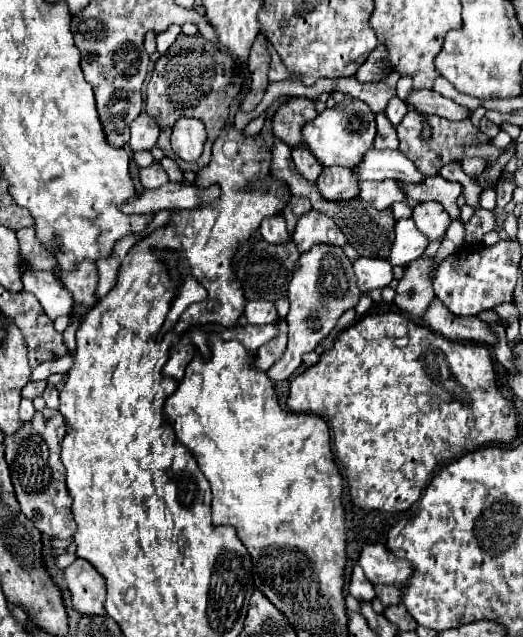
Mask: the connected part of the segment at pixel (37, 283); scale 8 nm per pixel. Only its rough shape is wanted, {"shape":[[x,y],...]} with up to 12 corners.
{"shape":[[25,271],[25,291],[49,319],[71,315],[73,295],[51,271]]}

